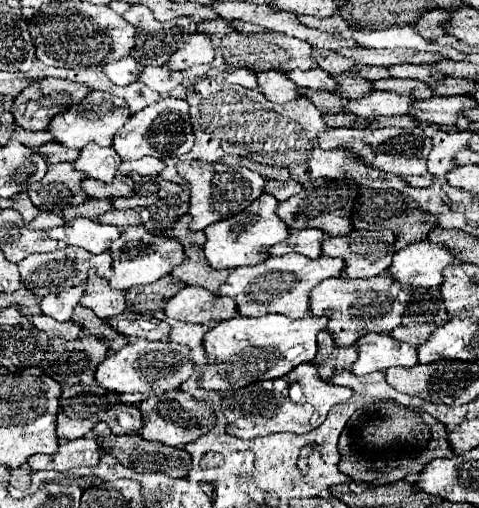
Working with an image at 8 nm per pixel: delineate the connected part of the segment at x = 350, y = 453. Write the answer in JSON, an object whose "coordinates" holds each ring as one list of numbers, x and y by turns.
{"coordinates":[[378,401,360,409,344,427,338,441,338,469,358,483,394,483,410,473,420,473,432,459,454,457,450,445,446,445,446,433,440,421,420,409,402,407,394,401]]}

